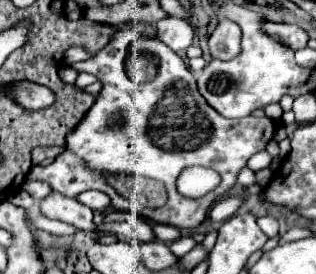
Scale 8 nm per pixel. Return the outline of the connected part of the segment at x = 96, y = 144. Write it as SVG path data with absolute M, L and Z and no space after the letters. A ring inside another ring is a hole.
M132 21L116 25L114 37L110 39L110 43L102 51L98 51L92 59L72 64L71 67L78 69L79 73L86 72L96 75L98 81L102 83L102 91L96 97L96 103L84 115L84 119L68 133L68 139L64 143L64 151L54 159L54 163L48 167L38 165L38 167L34 167L34 173L30 171L30 175L28 175L30 179L40 179L40 181L50 183L52 191L58 191L66 197L76 197L78 193L84 193L88 189L98 189L98 191L108 193L112 199L114 195L118 197L118 193L106 181L106 175L142 175L142 177L156 179L156 181L164 183L164 187L168 191L168 203L164 207L148 209L148 211L138 209L138 205L134 207L134 203L130 203L130 201L120 199L120 203L132 205L130 211L136 211L138 215L142 215L144 219L148 219L152 223L172 225L172 227L190 231L190 229L200 227L200 223L206 219L206 211L214 203L214 199L228 193L234 187L236 175L248 163L248 159L268 145L266 137L264 137L266 129L268 129L268 141L274 137L274 123L268 117L258 119L258 117L248 115L242 119L226 119L220 113L216 113L212 107L208 107L208 103L204 103L204 97L198 93L196 79L190 73L190 69L186 67L186 63L170 47L166 47L162 41L158 41L158 37L140 35ZM130 39L132 39L132 47L128 49L126 41L130 41ZM130 53L150 53L158 59L156 77L152 81L134 83L130 79L130 75L128 75L128 55ZM192 165L210 167L210 169L218 171L218 175L222 177L220 185L200 199L188 199L188 197L180 195L176 189L176 179L180 177L180 173L186 167L192 167Z

